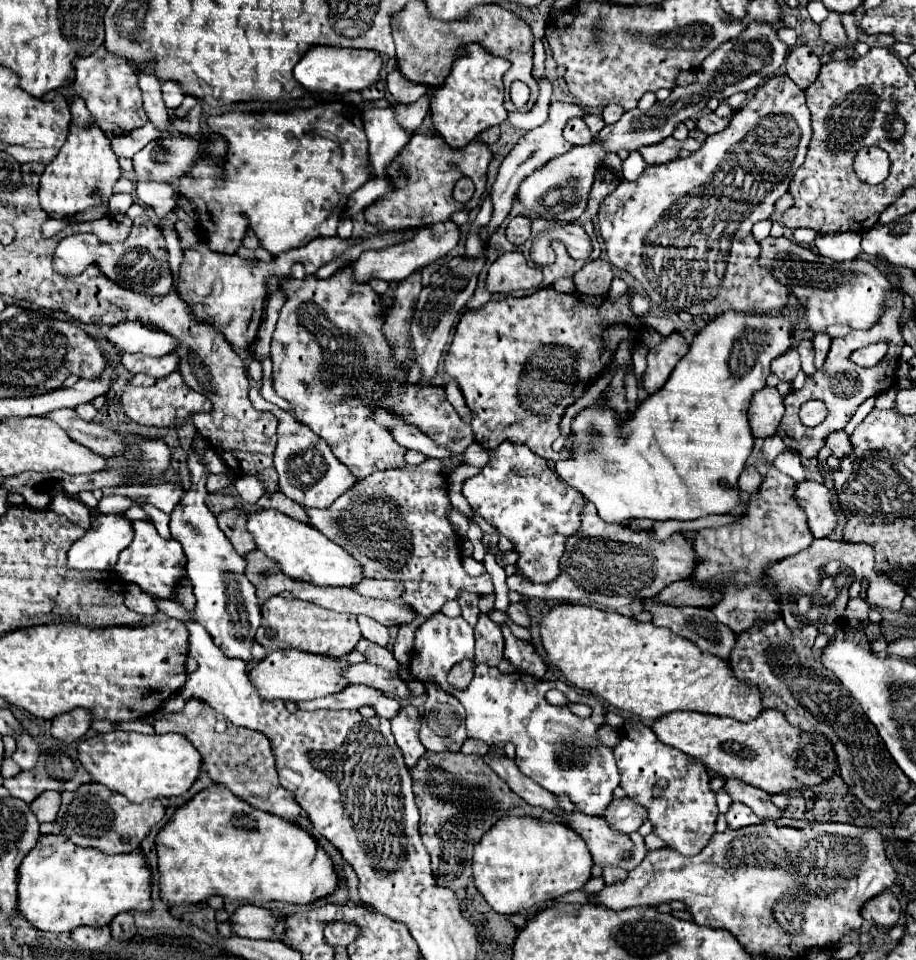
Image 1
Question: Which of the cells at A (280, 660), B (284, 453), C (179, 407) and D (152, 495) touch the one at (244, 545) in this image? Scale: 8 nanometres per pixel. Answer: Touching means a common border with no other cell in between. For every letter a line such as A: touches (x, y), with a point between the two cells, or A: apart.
A: apart
B: apart
C: apart
D: apart

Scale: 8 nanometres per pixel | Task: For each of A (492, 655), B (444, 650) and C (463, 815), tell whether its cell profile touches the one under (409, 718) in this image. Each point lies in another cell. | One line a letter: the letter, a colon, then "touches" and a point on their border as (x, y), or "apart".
A: apart
B: apart
C: touches (417, 760)

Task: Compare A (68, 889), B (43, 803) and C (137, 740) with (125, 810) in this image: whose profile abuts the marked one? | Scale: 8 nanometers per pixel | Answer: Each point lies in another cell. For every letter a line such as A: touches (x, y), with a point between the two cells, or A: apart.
A: touches (96, 848)
B: touches (59, 806)
C: touches (124, 795)

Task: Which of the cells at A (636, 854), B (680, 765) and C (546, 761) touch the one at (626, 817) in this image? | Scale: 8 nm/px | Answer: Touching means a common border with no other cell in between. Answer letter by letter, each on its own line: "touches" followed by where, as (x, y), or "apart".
A: touches (616, 828)
B: touches (640, 804)
C: touches (606, 807)

